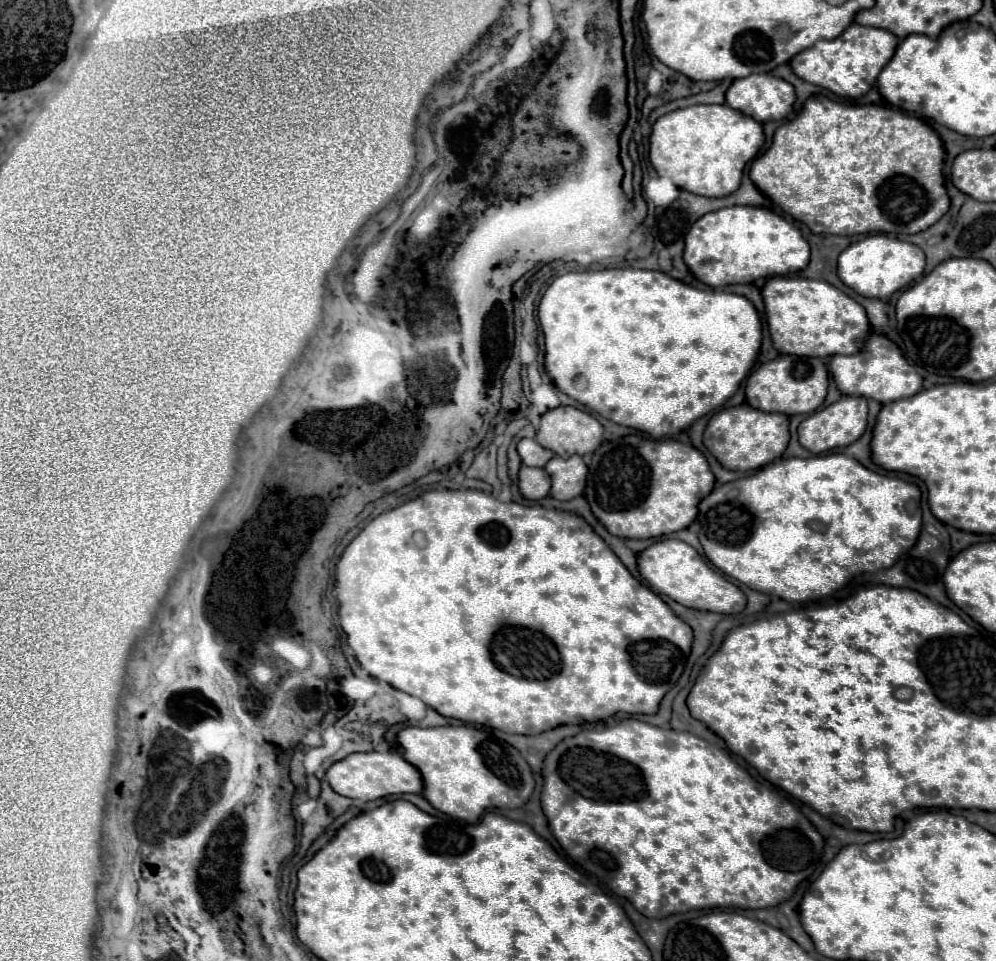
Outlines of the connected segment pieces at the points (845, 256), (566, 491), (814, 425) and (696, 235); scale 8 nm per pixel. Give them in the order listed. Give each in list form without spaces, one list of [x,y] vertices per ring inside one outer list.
[[[876,233],[870,234],[850,244],[840,256],[838,256],[838,276],[840,280],[852,288],[856,294],[866,298],[890,298],[896,290],[906,288],[916,278],[922,276],[926,266],[926,254],[922,248],[902,242],[894,234]]]
[[[554,456],[544,470],[552,478],[552,490],[550,496],[556,500],[572,500],[584,492],[586,476],[588,476],[588,466],[580,456],[570,456],[570,458],[560,458]]]
[[[842,396],[838,402],[822,408],[822,410],[816,410],[806,420],[802,420],[802,424],[798,426],[798,436],[800,436],[800,444],[806,450],[820,454],[820,452],[828,452],[832,448],[842,448],[842,446],[856,442],[864,434],[866,424],[868,424],[866,398],[862,398],[862,396]]]
[[[730,206],[716,212],[708,212],[692,224],[690,232],[686,234],[684,262],[688,264],[688,268],[700,282],[712,288],[728,286],[728,284],[752,284],[760,278],[786,276],[786,274],[796,274],[804,270],[810,262],[810,246],[802,238],[802,232],[797,226],[782,216],[770,212],[768,208]]]

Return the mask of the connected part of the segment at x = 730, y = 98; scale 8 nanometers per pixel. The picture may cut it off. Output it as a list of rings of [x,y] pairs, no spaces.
[[[752,74],[734,84],[726,92],[726,104],[746,116],[768,122],[782,120],[792,112],[796,100],[794,86],[772,74]]]

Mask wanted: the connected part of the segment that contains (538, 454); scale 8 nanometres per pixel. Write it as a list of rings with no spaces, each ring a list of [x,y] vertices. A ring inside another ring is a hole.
[[[530,438],[520,440],[518,454],[520,454],[524,466],[540,466],[540,468],[554,456],[552,450],[540,446],[536,440],[530,440]]]

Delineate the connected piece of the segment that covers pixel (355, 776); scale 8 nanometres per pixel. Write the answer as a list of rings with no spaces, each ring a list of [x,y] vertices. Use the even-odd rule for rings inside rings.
[[[356,752],[346,756],[344,760],[332,764],[326,772],[326,780],[334,788],[334,792],[346,796],[346,798],[358,798],[358,800],[376,800],[390,794],[406,794],[416,792],[420,794],[424,788],[422,776],[416,766],[404,760],[398,752]]]

